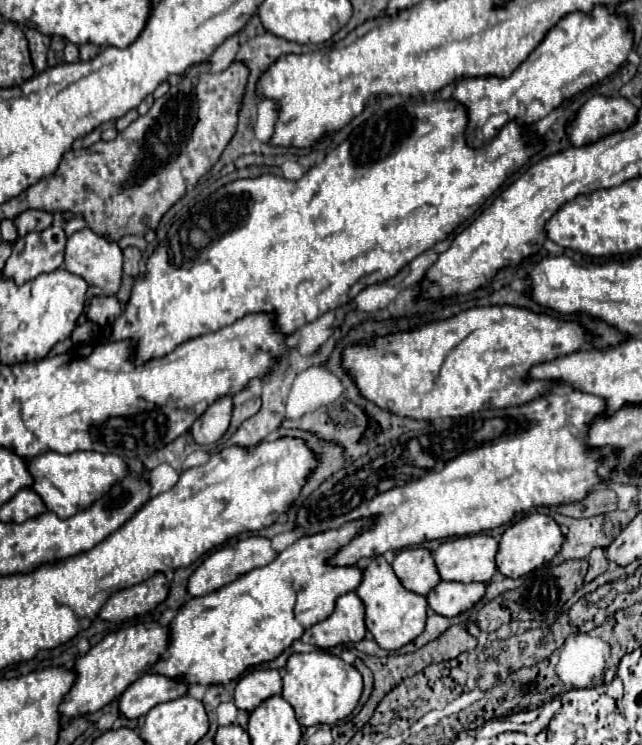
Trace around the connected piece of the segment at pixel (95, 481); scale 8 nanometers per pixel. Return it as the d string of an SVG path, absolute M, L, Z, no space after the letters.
M49 450L29 462L29 472L33 476L31 488L43 498L47 510L55 512L59 518L69 518L109 494L111 486L129 474L129 468L127 462L117 454L101 454L93 450L57 454Z

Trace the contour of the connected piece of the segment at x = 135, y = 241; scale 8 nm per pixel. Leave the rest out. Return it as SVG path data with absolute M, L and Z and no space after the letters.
M123 236L123 238L119 240L119 248L125 250L127 246L135 246L135 248L139 248L139 250L143 252L145 246L147 246L147 242L145 242L143 236Z

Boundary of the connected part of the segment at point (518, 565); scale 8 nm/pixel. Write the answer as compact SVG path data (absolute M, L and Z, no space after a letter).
M527 514L521 520L517 520L513 526L509 526L499 542L499 552L497 552L497 568L503 576L509 578L519 578L529 574L531 570L547 564L563 546L563 532L559 524L547 516L547 514Z

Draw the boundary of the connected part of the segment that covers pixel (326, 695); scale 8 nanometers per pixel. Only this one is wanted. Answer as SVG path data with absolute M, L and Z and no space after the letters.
M313 650L309 654L291 654L283 670L281 696L293 706L297 722L301 726L335 724L347 718L357 706L361 690L363 690L363 680L357 668L345 664L339 656L333 656L325 650Z

